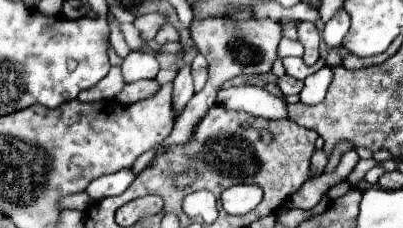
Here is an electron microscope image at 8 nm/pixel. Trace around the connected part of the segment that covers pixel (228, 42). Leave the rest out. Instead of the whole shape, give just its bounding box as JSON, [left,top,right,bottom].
[159,16,281,146]

